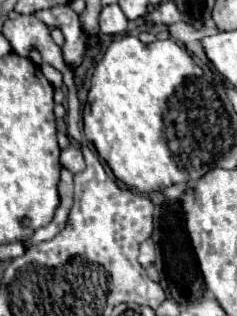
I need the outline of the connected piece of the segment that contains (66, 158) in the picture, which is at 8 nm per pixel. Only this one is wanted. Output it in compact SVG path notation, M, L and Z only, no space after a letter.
M68 146L66 150L62 150L60 154L60 164L62 168L70 170L72 174L78 174L84 170L84 158L82 158L82 152L78 146Z

